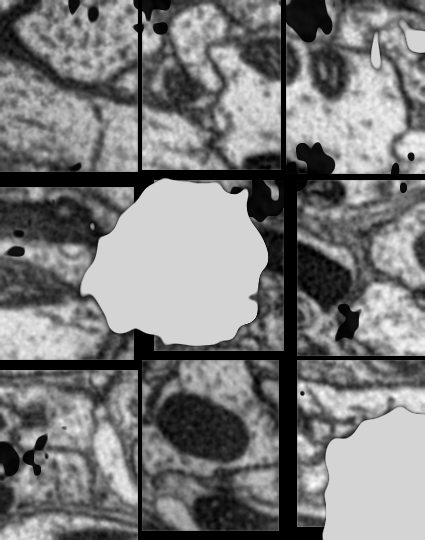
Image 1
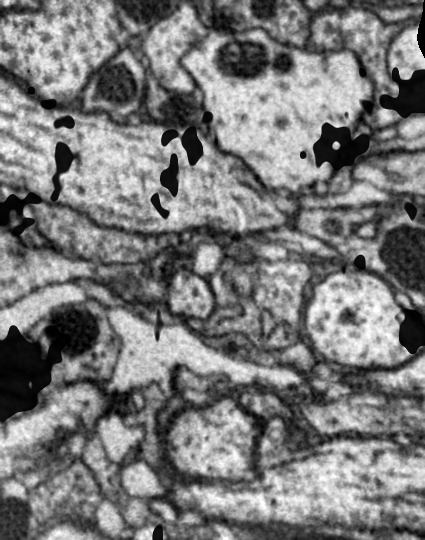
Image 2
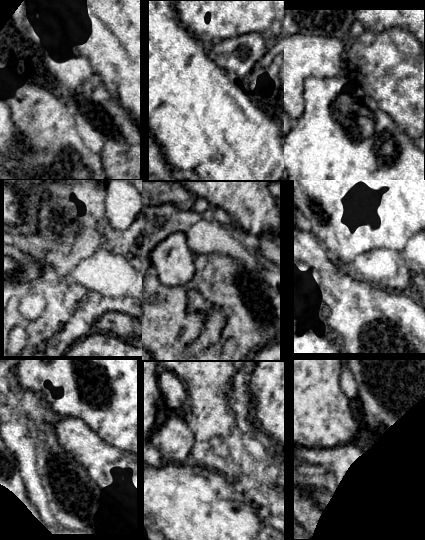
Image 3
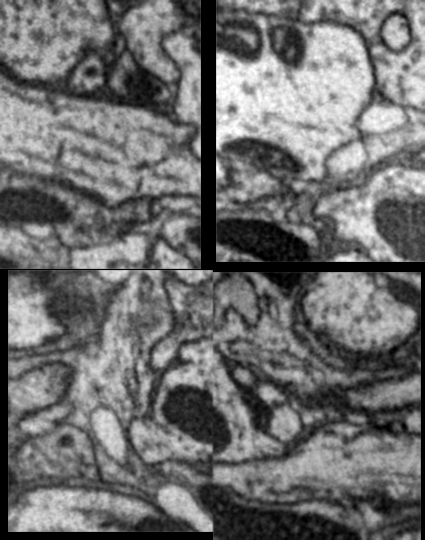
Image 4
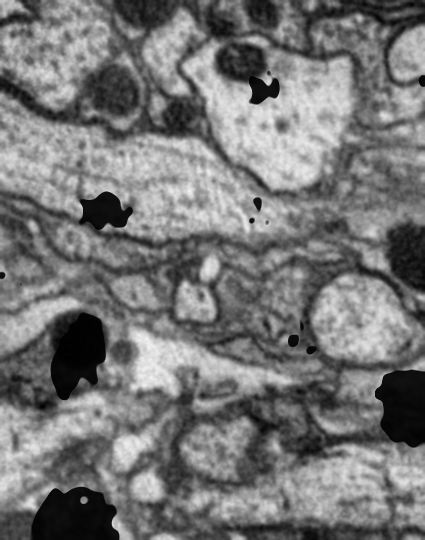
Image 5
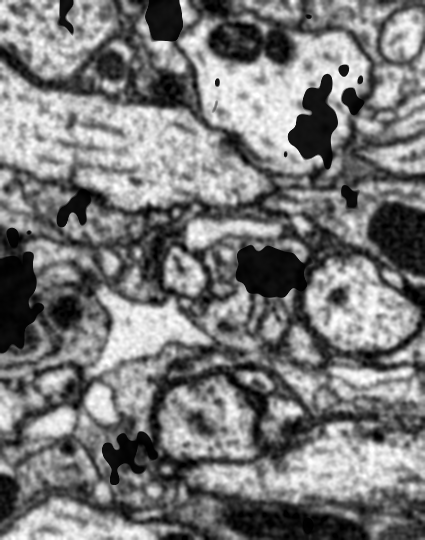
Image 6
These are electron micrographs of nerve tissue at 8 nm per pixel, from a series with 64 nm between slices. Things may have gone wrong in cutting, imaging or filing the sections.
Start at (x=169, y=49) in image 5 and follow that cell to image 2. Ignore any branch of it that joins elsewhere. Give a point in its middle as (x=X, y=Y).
(x=169, y=40)

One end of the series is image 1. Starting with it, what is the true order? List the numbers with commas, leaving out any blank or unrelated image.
1, 4, 3, 6, 2, 5

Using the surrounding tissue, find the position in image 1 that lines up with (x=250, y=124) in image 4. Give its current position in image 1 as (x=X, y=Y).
(x=274, y=140)

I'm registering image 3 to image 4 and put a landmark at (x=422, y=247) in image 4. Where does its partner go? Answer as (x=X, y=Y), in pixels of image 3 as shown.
(x=388, y=388)

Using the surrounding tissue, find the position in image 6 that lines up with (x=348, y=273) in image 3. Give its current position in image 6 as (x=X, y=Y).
(x=329, y=192)

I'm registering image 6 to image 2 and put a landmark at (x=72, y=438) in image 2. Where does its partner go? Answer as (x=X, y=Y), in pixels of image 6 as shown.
(x=63, y=418)

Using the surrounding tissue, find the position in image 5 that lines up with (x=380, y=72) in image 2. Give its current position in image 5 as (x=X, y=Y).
(x=380, y=73)

